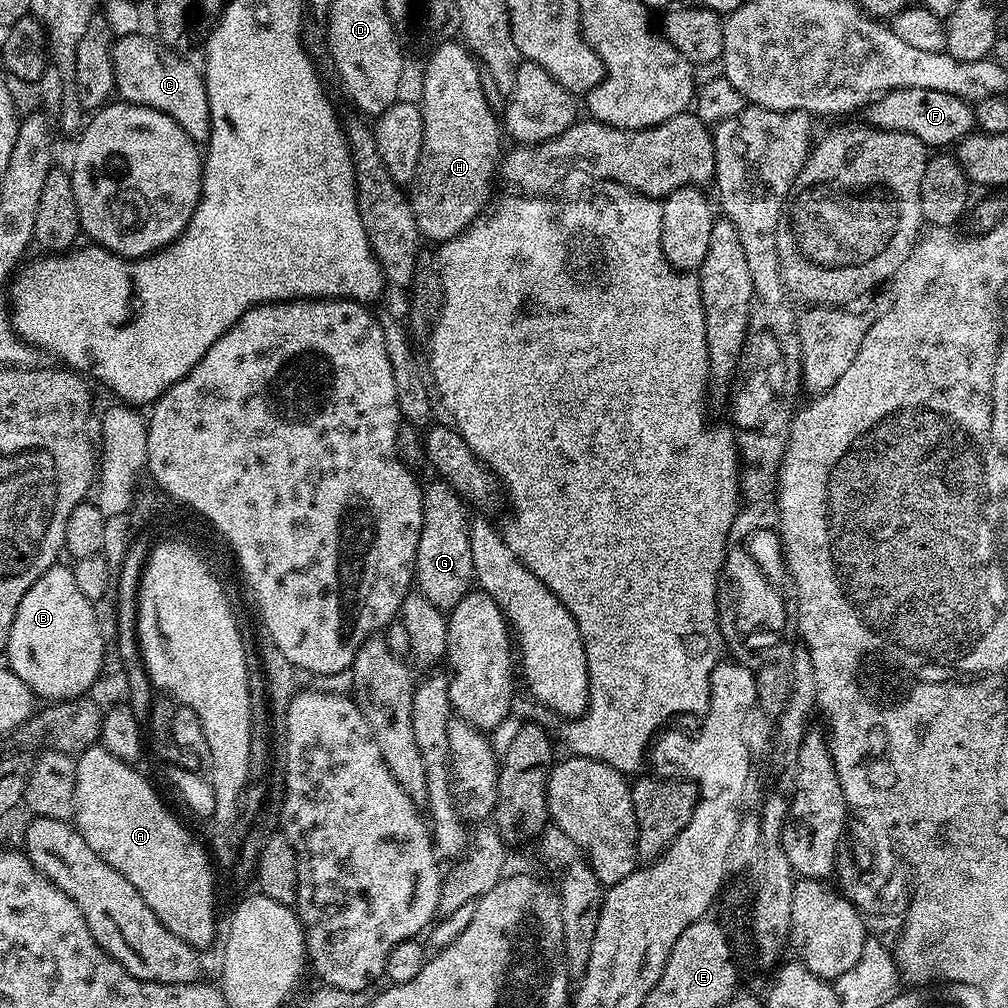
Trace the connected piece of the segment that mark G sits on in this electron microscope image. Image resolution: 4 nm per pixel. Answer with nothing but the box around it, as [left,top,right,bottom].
[414,478,474,614]

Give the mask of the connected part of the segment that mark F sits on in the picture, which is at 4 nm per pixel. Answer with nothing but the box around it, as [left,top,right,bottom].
[867,88,976,150]

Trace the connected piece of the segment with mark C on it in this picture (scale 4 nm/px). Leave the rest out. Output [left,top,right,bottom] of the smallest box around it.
[112,35,212,141]

